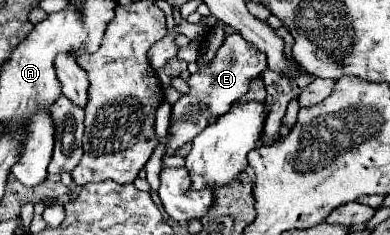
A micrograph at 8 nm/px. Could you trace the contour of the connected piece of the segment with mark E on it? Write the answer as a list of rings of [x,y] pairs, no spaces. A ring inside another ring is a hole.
[[[236,32],[228,34],[222,46],[218,48],[218,54],[214,54],[214,58],[210,60],[210,66],[204,66],[196,74],[190,74],[188,78],[190,90],[172,104],[168,136],[160,140],[166,146],[164,156],[174,156],[178,148],[182,148],[186,142],[192,142],[192,138],[208,126],[210,118],[226,114],[232,102],[242,98],[248,92],[248,84],[254,78],[260,78],[264,70],[266,70],[266,54],[254,50],[254,46],[246,44],[246,40],[242,40],[242,36],[238,36]]]

